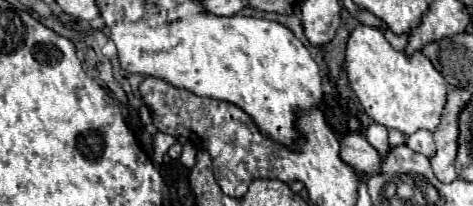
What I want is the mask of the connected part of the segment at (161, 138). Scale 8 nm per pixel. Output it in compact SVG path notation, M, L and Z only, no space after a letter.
M156 133L154 135L154 161L156 163L162 163L162 157L166 155L168 147L174 145L176 139L172 135L166 135L166 133Z

